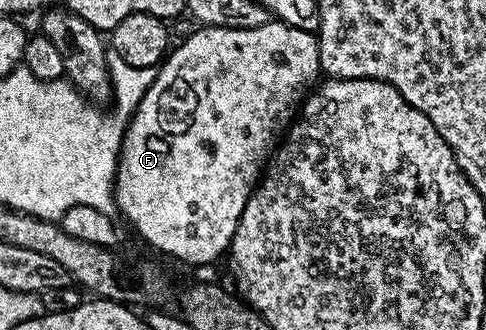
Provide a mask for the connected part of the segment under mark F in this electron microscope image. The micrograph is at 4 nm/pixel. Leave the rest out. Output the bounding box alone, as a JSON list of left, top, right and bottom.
[115,20,322,266]

